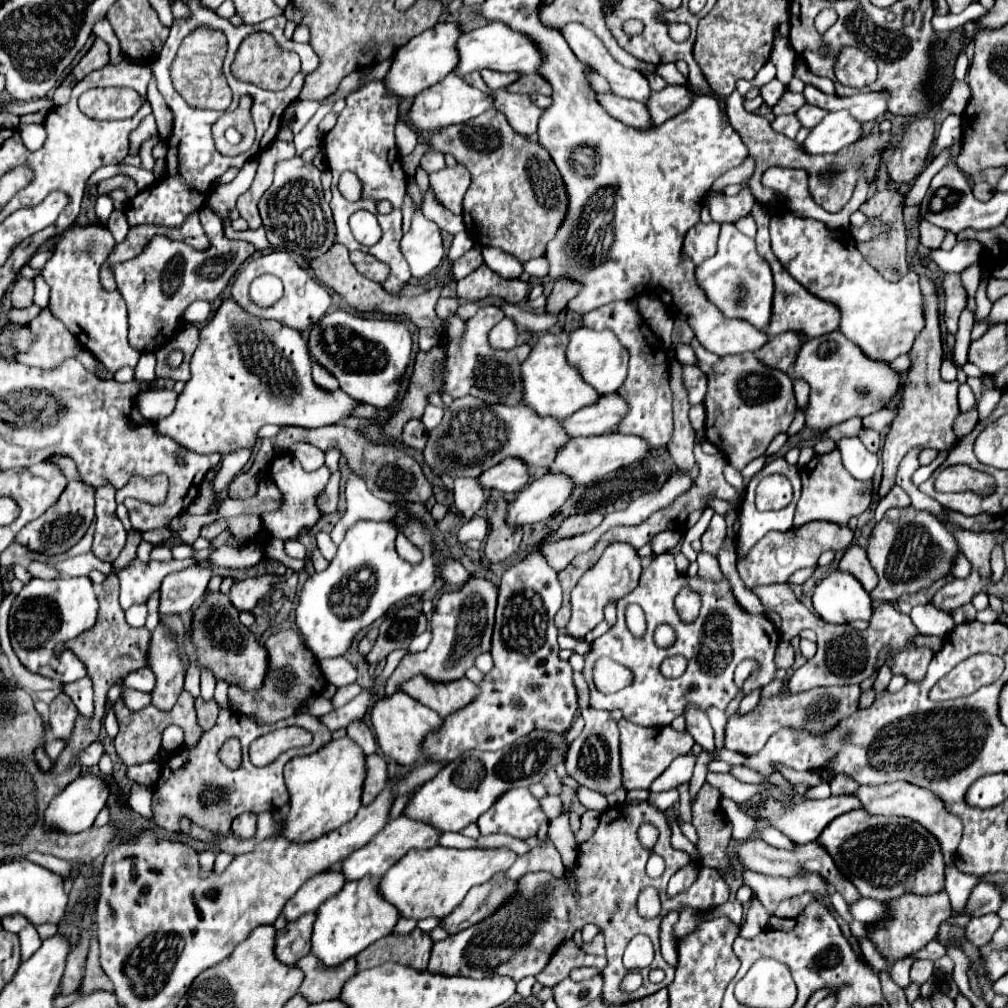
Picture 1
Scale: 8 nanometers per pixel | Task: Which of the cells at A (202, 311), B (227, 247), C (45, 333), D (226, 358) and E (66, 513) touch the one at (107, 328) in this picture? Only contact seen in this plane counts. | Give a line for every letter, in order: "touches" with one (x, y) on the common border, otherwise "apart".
A: apart
B: touches (127, 321)
C: touches (64, 328)
D: apart
E: apart

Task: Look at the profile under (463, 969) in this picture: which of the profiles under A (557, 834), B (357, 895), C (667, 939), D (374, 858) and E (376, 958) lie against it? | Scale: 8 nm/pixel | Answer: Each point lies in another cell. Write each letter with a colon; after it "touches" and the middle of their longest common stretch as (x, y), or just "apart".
A: touches (574, 861)
B: apart
C: touches (659, 940)
D: apart
E: touches (429, 955)

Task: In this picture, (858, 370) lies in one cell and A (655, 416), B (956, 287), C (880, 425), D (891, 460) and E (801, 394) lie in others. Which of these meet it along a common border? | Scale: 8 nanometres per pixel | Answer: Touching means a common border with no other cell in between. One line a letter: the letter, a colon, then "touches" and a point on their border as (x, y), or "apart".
A: apart
B: apart
C: touches (874, 412)
D: touches (901, 388)
E: touches (808, 392)

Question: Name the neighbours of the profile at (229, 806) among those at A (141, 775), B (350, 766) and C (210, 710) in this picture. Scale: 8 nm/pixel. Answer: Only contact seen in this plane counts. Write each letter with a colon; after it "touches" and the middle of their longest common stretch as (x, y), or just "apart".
A: touches (158, 777)
B: touches (291, 759)
C: touches (215, 723)

